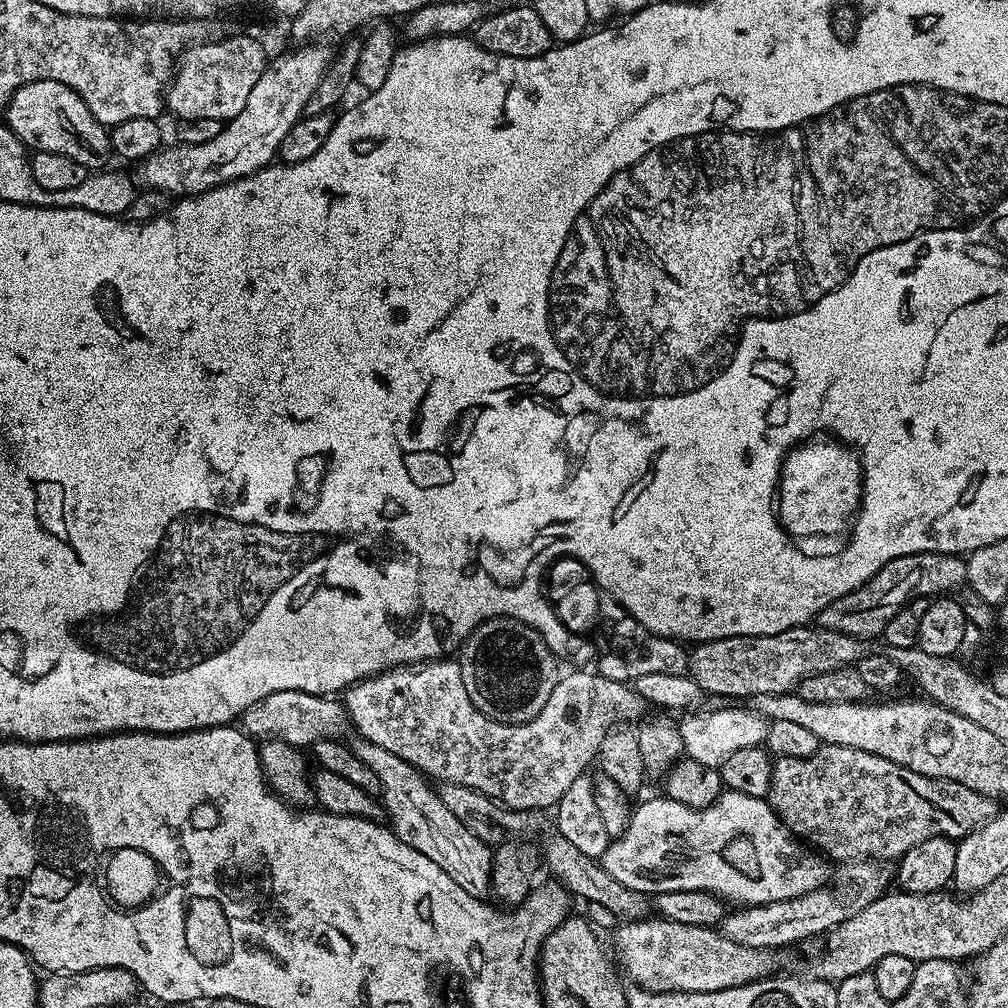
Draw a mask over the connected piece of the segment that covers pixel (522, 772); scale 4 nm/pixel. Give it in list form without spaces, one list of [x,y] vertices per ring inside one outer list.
[[[441,658],[439,660],[430,660],[419,666],[401,666],[382,672],[378,676],[369,677],[367,680],[360,680],[359,683],[352,685],[343,693],[342,703],[346,711],[348,711],[348,719],[351,727],[354,729],[355,735],[361,740],[369,740],[374,742],[374,746],[382,746],[386,750],[390,750],[390,754],[398,754],[398,758],[402,758],[402,762],[410,762],[410,766],[414,766],[425,777],[431,778],[436,782],[447,782],[457,784],[458,786],[466,786],[470,790],[478,790],[482,794],[486,794],[497,804],[502,804],[506,808],[513,810],[525,810],[524,808],[548,808],[551,809],[562,798],[562,794],[566,794],[566,790],[570,790],[570,786],[575,780],[581,779],[584,767],[588,763],[597,759],[600,743],[604,741],[605,736],[613,731],[617,726],[627,725],[628,720],[637,720],[637,722],[645,719],[646,705],[644,699],[637,694],[635,687],[629,686],[622,681],[611,681],[591,672],[572,672],[569,676],[561,675],[557,679],[554,690],[550,694],[550,699],[546,702],[546,706],[542,706],[542,710],[530,722],[525,724],[503,724],[497,720],[492,720],[488,716],[484,716],[474,706],[474,702],[470,702],[470,694],[466,694],[466,682],[462,682],[462,670],[459,663],[452,658]]]

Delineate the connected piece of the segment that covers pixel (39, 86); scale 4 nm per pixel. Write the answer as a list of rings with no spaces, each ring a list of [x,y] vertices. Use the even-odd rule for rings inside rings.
[[[35,80],[17,88],[6,109],[6,125],[28,150],[60,154],[84,168],[100,170],[113,155],[109,129],[90,114],[90,106],[73,88],[53,80]]]

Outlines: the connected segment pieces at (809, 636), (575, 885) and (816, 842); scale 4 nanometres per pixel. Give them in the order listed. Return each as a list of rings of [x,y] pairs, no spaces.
[[[819,626],[791,628],[773,636],[735,636],[721,640],[705,640],[691,649],[690,675],[701,693],[707,695],[709,692],[712,696],[745,696],[745,698],[766,694],[786,696],[795,693],[806,678],[836,672],[839,668],[852,668],[858,660],[856,644],[858,644],[857,637]]]
[[[553,831],[552,836],[544,840],[544,852],[542,848],[542,860],[548,863],[548,868],[553,872],[555,879],[569,893],[573,892],[576,896],[581,896],[582,901],[587,903],[598,903],[603,909],[610,910],[611,914],[616,916],[617,921],[631,922],[634,920],[643,920],[649,915],[650,900],[647,895],[638,893],[637,890],[628,890],[622,886],[621,882],[612,878],[593,857],[582,854],[562,834]]]
[[[826,744],[821,747],[819,753],[810,760],[802,758],[779,757],[772,766],[772,791],[770,793],[770,803],[775,809],[780,820],[789,828],[793,835],[800,840],[807,842],[813,849],[819,850],[829,861],[832,860],[864,860],[871,858],[876,862],[885,862],[884,860],[895,861],[912,849],[915,844],[926,842],[935,836],[946,836],[953,842],[959,842],[965,836],[970,835],[975,828],[979,828],[990,815],[990,801],[987,796],[979,796],[974,790],[962,786],[958,782],[949,780],[931,780],[928,776],[914,774],[914,770],[902,767],[901,764],[895,764],[892,760],[882,758],[878,754],[870,754],[866,750],[854,750],[850,746],[834,746]]]

